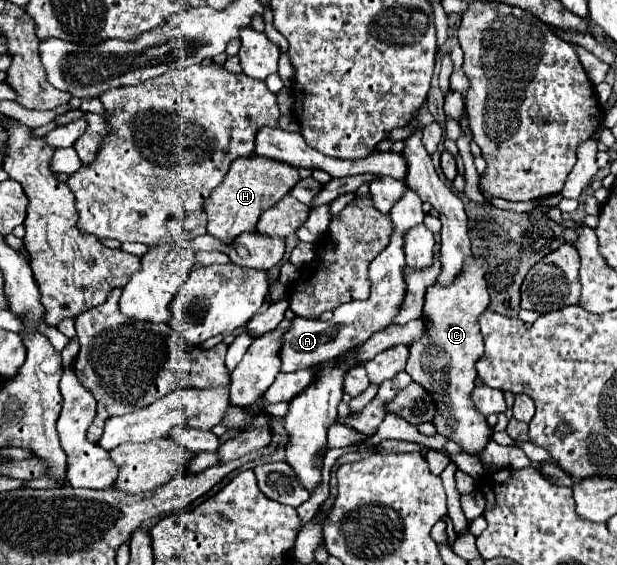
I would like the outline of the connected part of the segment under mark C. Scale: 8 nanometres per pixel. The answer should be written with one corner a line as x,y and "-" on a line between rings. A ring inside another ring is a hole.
470,256
464,260
464,268
452,284
432,284
426,288
426,304
422,312
422,318
426,320
426,334
418,342
410,344
406,364
406,372
432,396
436,404
432,418
436,434
456,442
462,452
472,456
480,456
492,434
486,416
480,414
470,400
478,376
476,362
480,360
480,354
484,354
478,316
490,304
488,284
484,278
486,270
488,266
480,256

